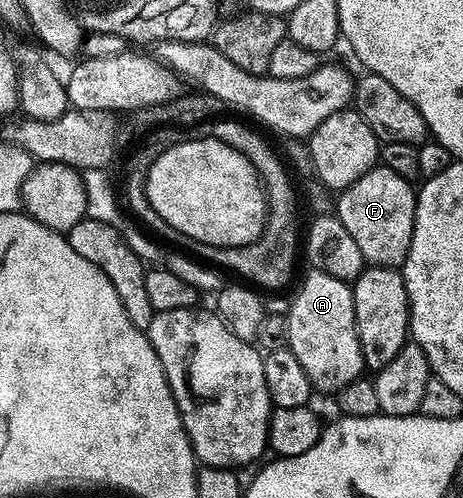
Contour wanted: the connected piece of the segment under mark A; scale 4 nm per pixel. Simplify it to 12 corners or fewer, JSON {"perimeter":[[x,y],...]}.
{"perimeter":[[310,270],[287,310],[287,349],[314,392],[366,370],[353,288]]}

